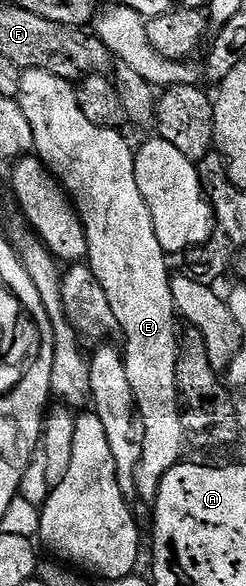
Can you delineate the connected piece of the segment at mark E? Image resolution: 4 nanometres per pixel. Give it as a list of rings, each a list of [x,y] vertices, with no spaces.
[[[25,70],[18,101],[22,112],[26,112],[26,120],[30,120],[35,153],[60,181],[60,185],[68,191],[72,205],[80,213],[88,241],[87,261],[98,284],[102,284],[106,292],[106,300],[110,300],[110,308],[116,317],[119,333],[124,333],[122,350],[126,374],[130,376],[130,388],[134,388],[136,409],[140,411],[140,419],[146,428],[142,460],[138,460],[138,470],[134,476],[136,498],[152,504],[155,503],[166,472],[180,465],[180,449],[184,446],[184,438],[186,439],[186,431],[180,419],[180,399],[176,396],[176,369],[182,338],[179,333],[176,335],[178,313],[174,296],[171,295],[169,259],[162,244],[158,244],[158,236],[154,236],[154,220],[150,220],[150,208],[146,208],[142,192],[138,192],[134,146],[120,135],[122,133],[119,129],[90,124],[79,107],[76,89],[67,78],[59,78],[41,70]]]

